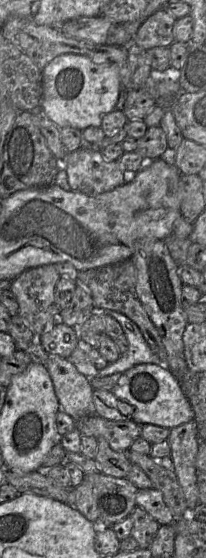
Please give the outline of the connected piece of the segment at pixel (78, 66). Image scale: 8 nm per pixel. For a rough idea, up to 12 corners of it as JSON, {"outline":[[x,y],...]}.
{"outline":[[64,54],[41,74],[58,128],[100,127],[115,110],[114,63]]}

